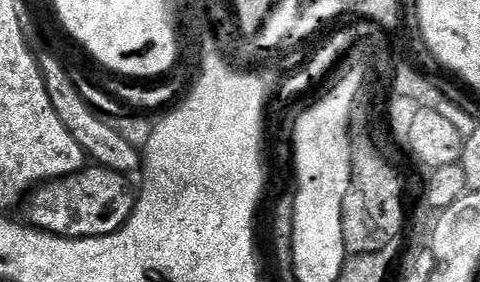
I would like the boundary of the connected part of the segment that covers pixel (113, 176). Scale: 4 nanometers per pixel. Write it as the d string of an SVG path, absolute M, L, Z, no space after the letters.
M86 166L74 176L51 180L32 189L28 197L28 223L40 231L50 232L52 236L68 236L70 240L117 232L128 222L135 203L134 189L129 189L125 180L128 179L122 173L100 166Z

